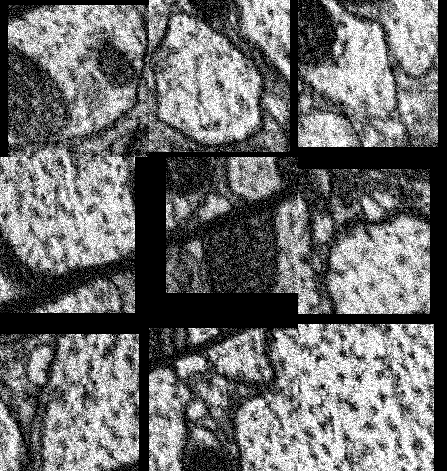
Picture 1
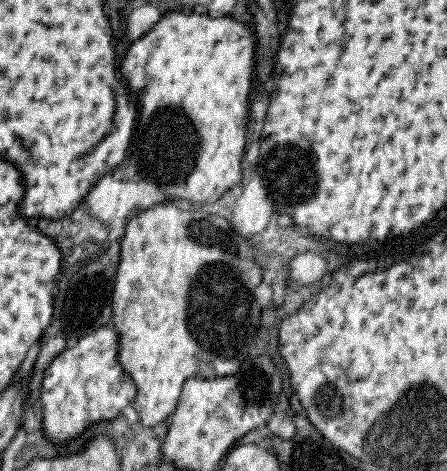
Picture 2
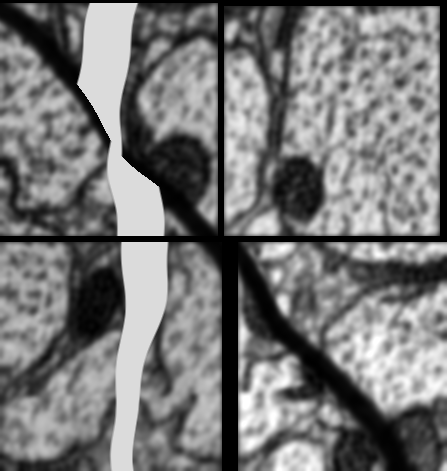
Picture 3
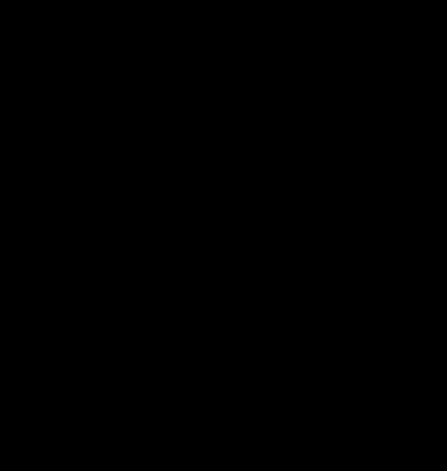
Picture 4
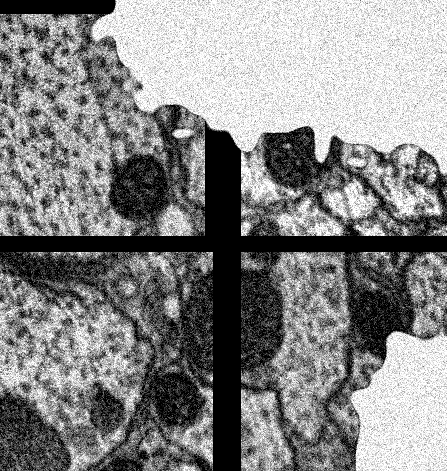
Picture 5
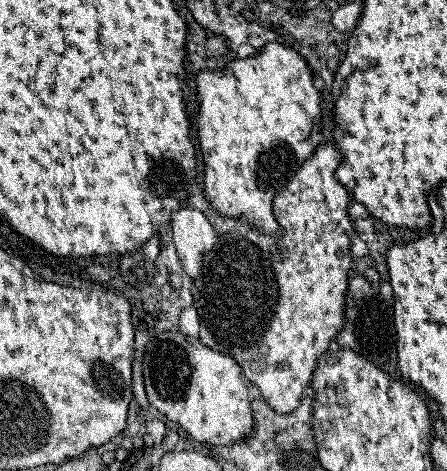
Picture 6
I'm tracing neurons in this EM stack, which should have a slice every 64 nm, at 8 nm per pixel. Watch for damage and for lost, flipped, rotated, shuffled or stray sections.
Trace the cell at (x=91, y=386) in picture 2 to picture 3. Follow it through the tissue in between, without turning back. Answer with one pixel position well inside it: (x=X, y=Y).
(x=54, y=407)

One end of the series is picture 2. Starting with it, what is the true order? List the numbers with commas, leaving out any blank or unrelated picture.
2, 5, 3, 1, 6

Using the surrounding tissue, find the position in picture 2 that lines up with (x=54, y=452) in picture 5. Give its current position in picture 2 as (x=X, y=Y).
(x=381, y=436)

